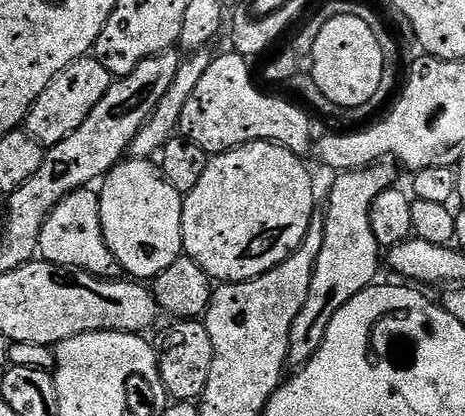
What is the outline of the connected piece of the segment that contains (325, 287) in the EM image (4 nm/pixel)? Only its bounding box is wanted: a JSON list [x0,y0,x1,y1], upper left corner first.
[288,160,399,368]

